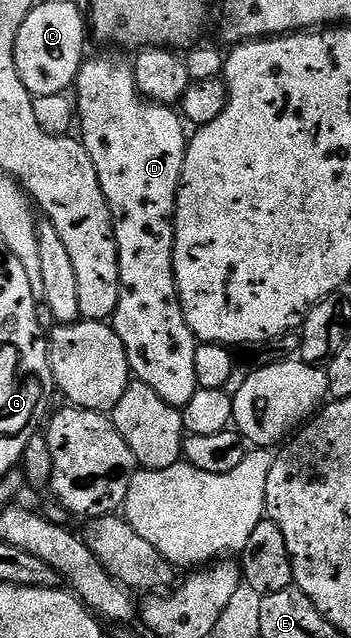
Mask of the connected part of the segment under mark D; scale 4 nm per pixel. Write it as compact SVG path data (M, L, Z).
M91 57L82 64L81 69L77 72L75 113L79 118L79 129L81 125L82 134L80 133L79 140L85 146L87 155L91 155L91 163L95 163L95 171L99 175L99 187L103 191L103 195L107 199L107 207L111 211L115 243L119 251L119 303L113 312L111 324L119 335L119 339L123 339L123 347L127 351L127 359L129 360L130 374L147 387L151 387L151 391L155 391L155 395L159 395L159 399L163 399L168 405L174 405L177 409L182 410L187 403L191 403L191 395L195 395L195 391L198 389L195 379L195 351L199 344L197 336L191 331L191 327L187 327L187 319L183 315L183 307L179 303L179 291L173 270L173 216L177 214L177 188L181 185L181 172L185 162L185 146L187 144L185 129L187 130L187 125L179 116L176 108L159 105L142 97L133 78L132 68L126 62L124 65L121 61L108 61L105 57Z

